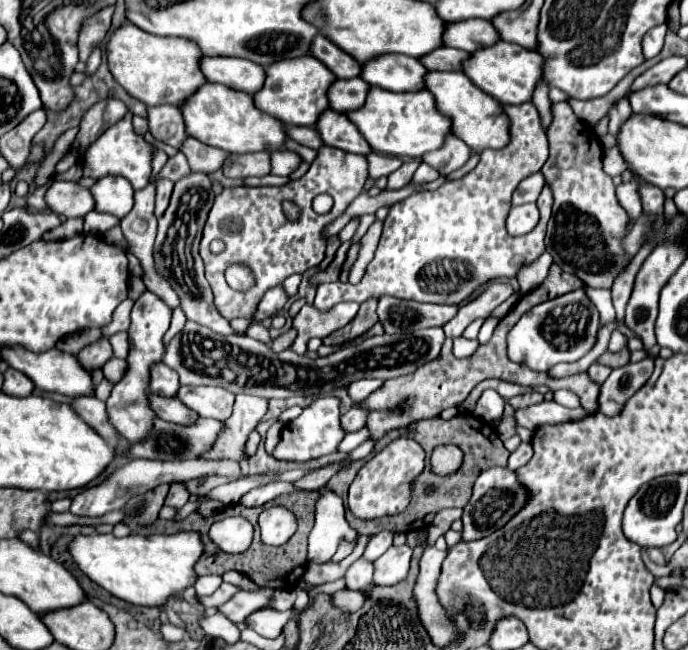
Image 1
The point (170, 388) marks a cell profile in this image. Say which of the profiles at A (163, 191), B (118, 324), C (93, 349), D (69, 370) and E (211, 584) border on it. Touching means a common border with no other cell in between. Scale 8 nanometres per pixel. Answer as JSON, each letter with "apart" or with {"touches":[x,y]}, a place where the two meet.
{"A":"apart","B":"apart","C":"apart","D":"apart","E":"apart"}

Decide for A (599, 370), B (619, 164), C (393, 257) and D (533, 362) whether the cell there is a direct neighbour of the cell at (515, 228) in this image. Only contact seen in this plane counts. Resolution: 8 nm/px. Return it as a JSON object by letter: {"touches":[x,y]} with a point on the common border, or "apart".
{"A":"apart","B":"apart","C":{"touches":[523,234]},"D":"apart"}

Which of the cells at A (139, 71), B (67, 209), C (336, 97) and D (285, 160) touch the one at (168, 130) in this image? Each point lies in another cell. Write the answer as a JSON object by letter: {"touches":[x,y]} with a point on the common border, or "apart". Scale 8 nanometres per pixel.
{"A":{"touches":[165,104]},"B":"apart","C":"apart","D":"apart"}

